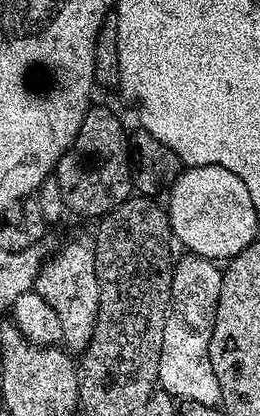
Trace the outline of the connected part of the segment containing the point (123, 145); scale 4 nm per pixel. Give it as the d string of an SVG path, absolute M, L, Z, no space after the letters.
M91 105L80 124L80 132L76 132L76 140L62 153L56 167L56 177L60 184L60 192L64 192L67 211L75 210L86 218L101 219L103 214L112 212L120 204L124 204L132 196L130 181L130 140L128 130L122 127L122 122L106 106Z

